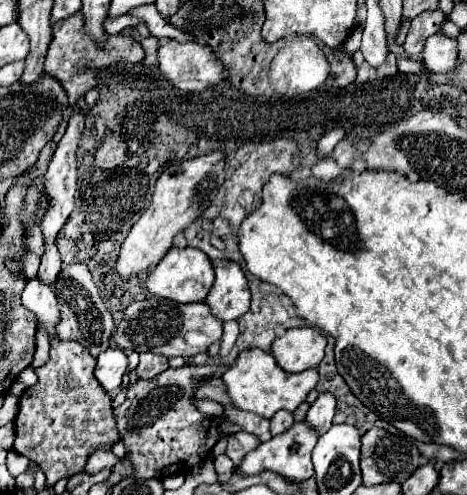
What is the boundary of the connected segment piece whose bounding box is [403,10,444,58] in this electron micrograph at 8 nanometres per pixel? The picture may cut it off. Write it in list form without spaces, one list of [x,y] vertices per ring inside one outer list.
[[[432,10],[432,12],[422,12],[410,23],[403,47],[412,58],[417,58],[421,54],[424,43],[428,36],[436,34],[444,22],[442,10]]]

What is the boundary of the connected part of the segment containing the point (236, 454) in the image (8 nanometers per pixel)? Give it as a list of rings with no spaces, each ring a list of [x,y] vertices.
[[[236,432],[228,436],[228,448],[226,448],[226,456],[238,466],[238,462],[242,462],[242,458],[246,456],[246,452],[254,450],[254,446],[258,446],[260,440],[248,432]]]

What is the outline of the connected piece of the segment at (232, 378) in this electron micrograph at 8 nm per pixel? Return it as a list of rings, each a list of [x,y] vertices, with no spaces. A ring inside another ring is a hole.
[[[246,350],[238,356],[236,364],[222,376],[222,380],[226,382],[228,394],[238,410],[254,412],[270,420],[278,410],[294,412],[300,404],[306,402],[310,390],[314,390],[318,384],[318,370],[310,368],[298,374],[288,374],[276,364],[272,354],[266,354],[262,350]]]

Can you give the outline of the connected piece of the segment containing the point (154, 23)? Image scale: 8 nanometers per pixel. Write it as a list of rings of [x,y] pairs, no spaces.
[[[140,6],[138,10],[132,10],[130,16],[136,16],[140,20],[144,20],[144,24],[148,26],[150,34],[156,36],[156,38],[172,38],[172,40],[178,40],[178,42],[184,42],[184,40],[194,40],[194,36],[188,36],[184,34],[182,30],[174,28],[172,24],[164,22],[164,18],[158,14],[156,6]]]

